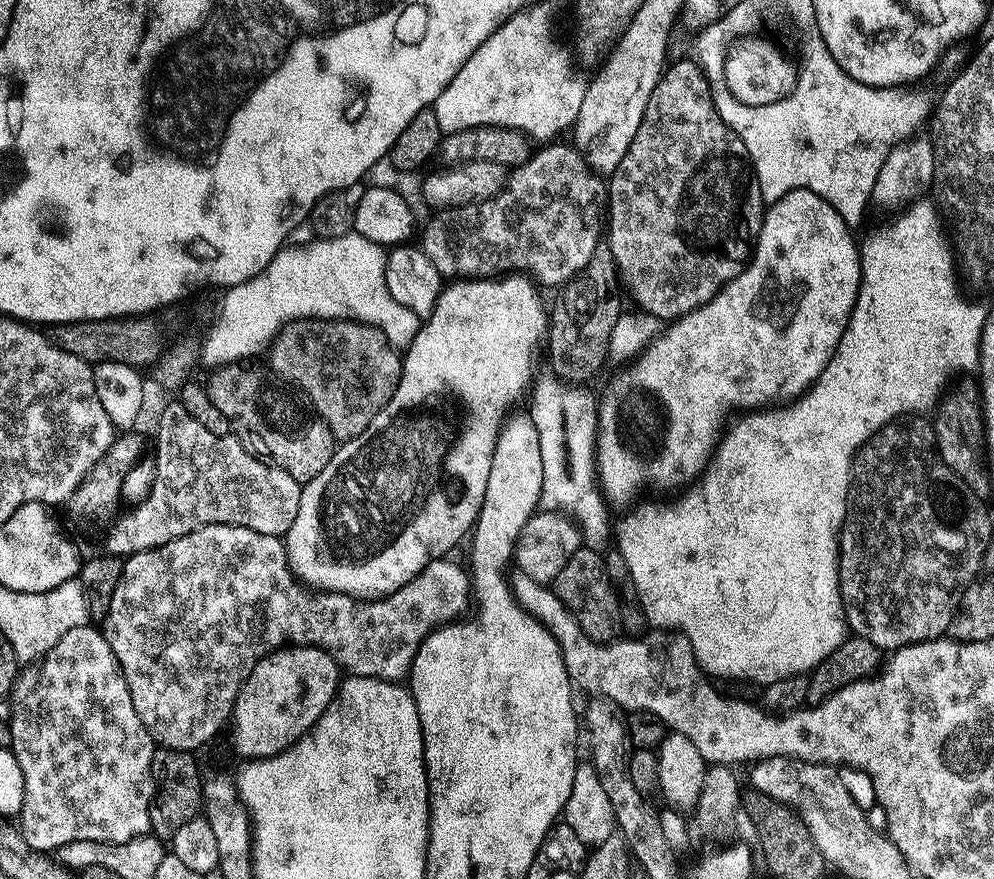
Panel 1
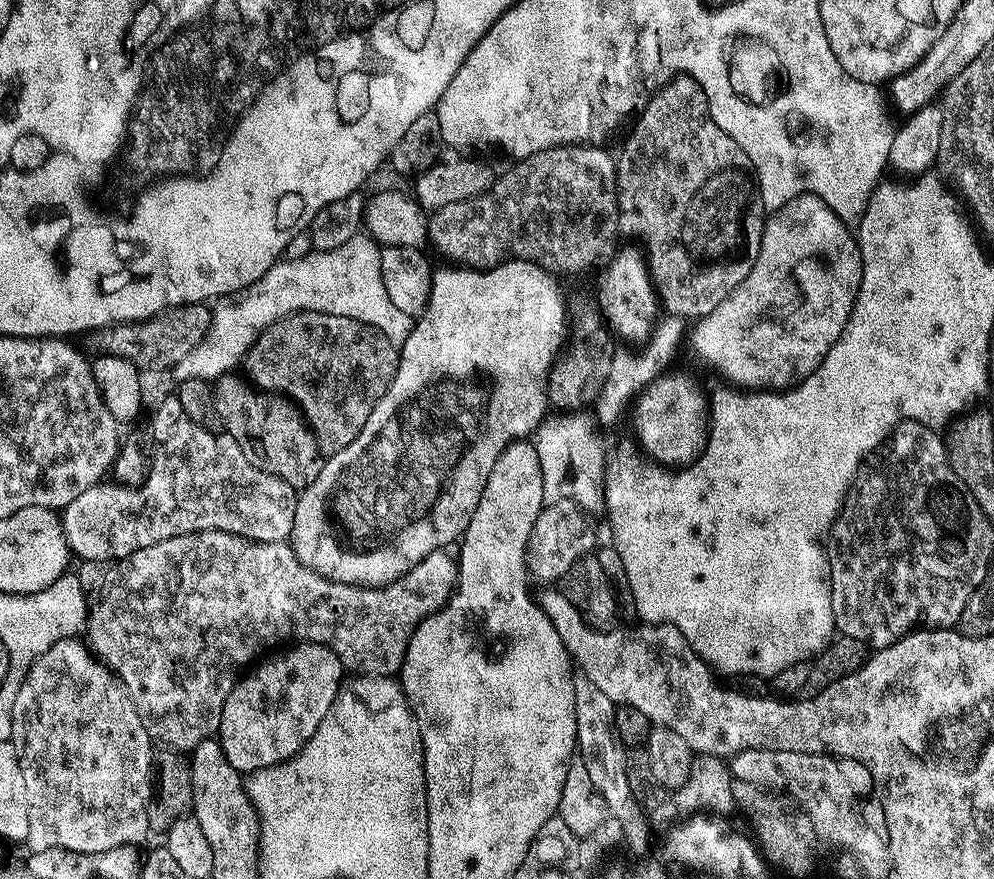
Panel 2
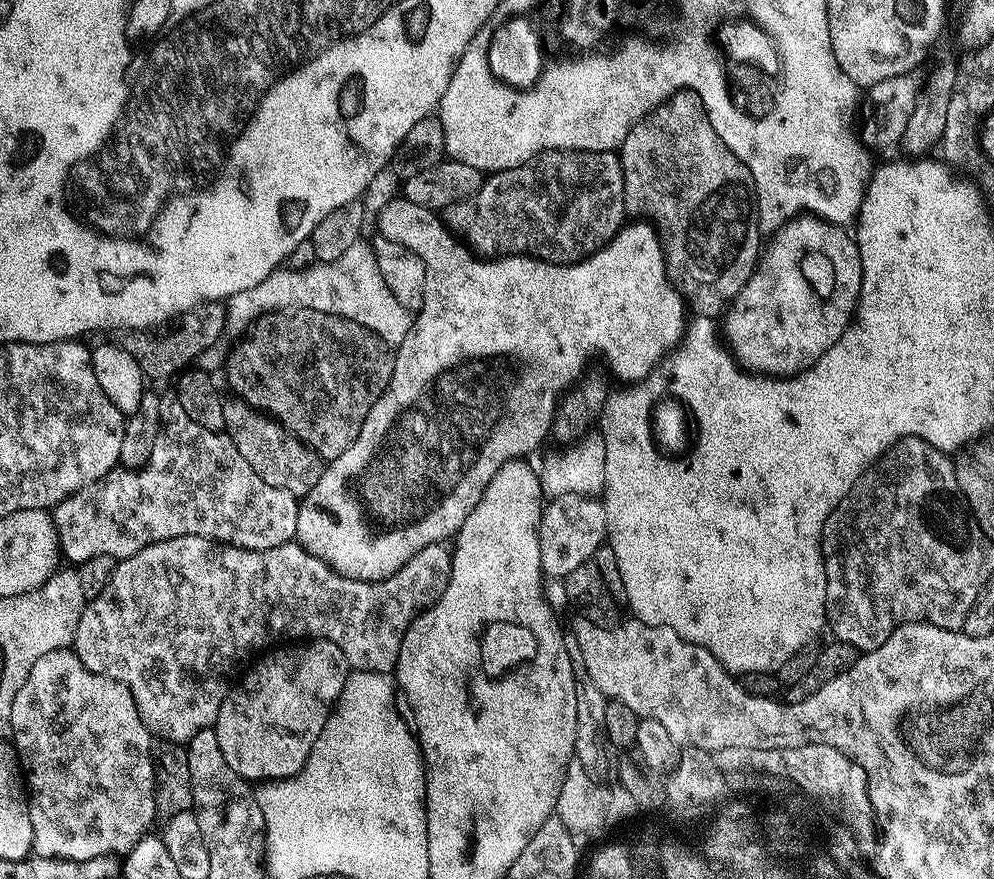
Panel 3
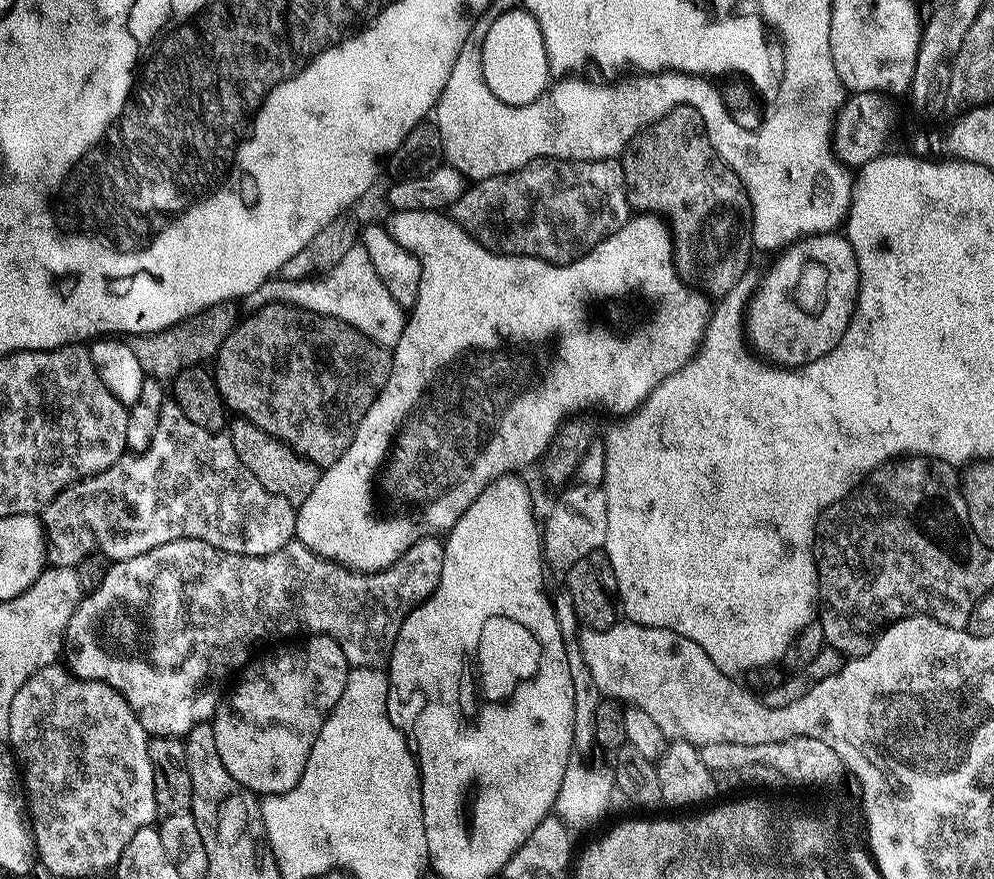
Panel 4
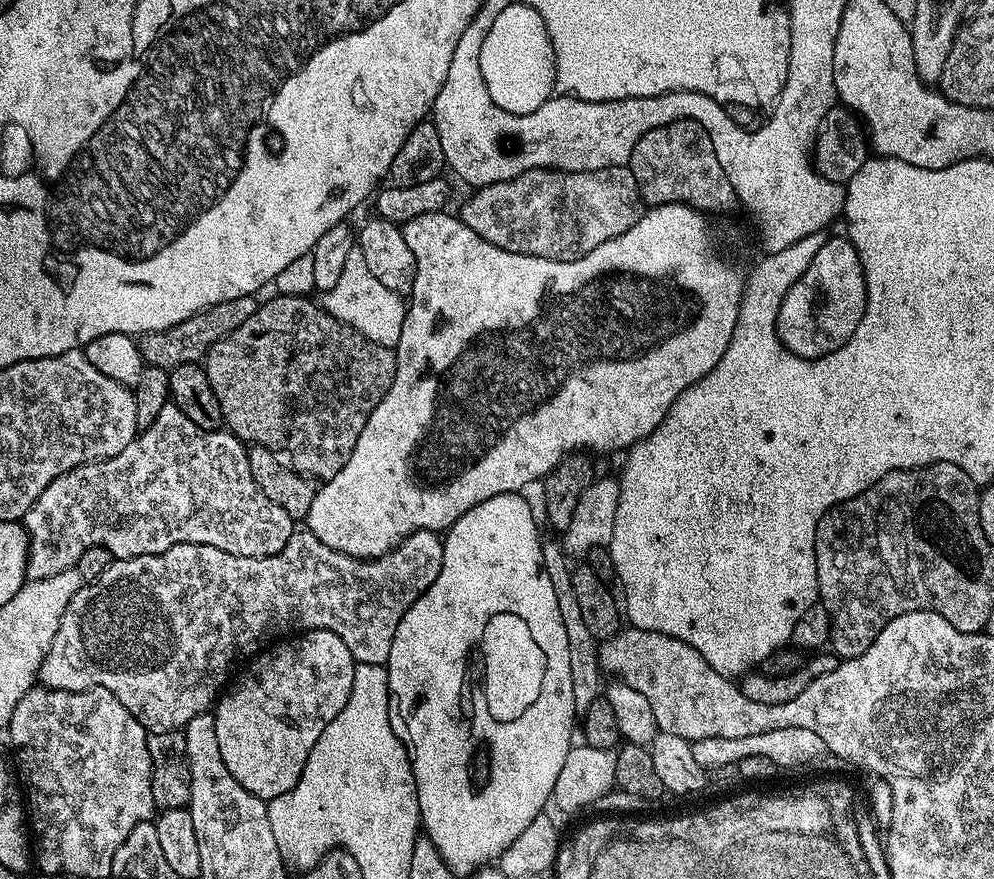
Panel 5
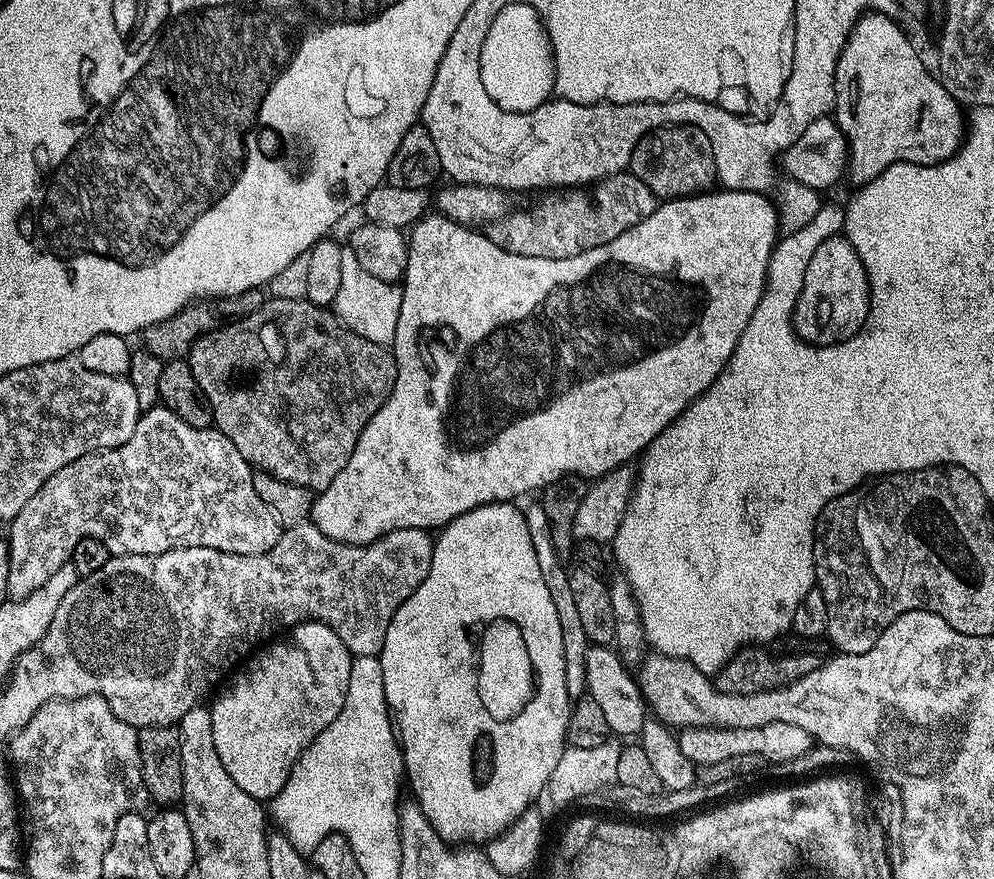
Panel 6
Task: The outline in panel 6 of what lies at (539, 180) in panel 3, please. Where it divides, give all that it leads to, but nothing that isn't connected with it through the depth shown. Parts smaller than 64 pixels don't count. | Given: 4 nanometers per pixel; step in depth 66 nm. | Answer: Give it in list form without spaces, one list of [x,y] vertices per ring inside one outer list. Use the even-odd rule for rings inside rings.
[[[625,170],[607,176],[588,190],[564,190],[559,194],[548,194],[545,200],[532,204],[529,208],[509,211],[487,225],[486,235],[502,250],[510,254],[522,254],[526,258],[574,258],[586,250],[594,250],[594,246],[606,246],[618,238],[618,234],[626,234],[639,220],[646,219],[656,208],[658,198]]]

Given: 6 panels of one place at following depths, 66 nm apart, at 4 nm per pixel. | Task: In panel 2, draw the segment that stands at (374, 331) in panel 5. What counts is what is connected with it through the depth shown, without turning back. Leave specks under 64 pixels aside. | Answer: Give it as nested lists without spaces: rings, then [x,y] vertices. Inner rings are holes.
[[[358,234],[333,252],[316,252],[300,259],[281,259],[273,264],[271,270],[262,274],[250,287],[240,292],[231,292],[228,296],[219,297],[218,303],[212,308],[212,331],[207,340],[203,340],[197,348],[190,350],[182,362],[178,362],[170,370],[173,381],[198,378],[215,382],[222,376],[229,375],[232,368],[241,363],[250,342],[264,331],[269,324],[280,319],[282,314],[290,312],[325,312],[338,314],[342,318],[354,318],[374,330],[378,330],[391,344],[401,345],[406,342],[414,323],[413,317],[402,314],[394,302],[390,302],[390,294],[386,294],[386,286],[382,282],[382,262],[380,261],[381,245],[367,234]]]

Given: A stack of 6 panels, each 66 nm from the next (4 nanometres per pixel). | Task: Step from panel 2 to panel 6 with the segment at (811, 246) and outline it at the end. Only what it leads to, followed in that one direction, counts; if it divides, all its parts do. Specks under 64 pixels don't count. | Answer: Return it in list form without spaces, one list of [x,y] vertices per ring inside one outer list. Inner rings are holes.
[[[843,235],[822,241],[802,272],[800,297],[793,312],[796,335],[807,344],[841,344],[860,333],[869,310],[868,275],[852,243]]]

